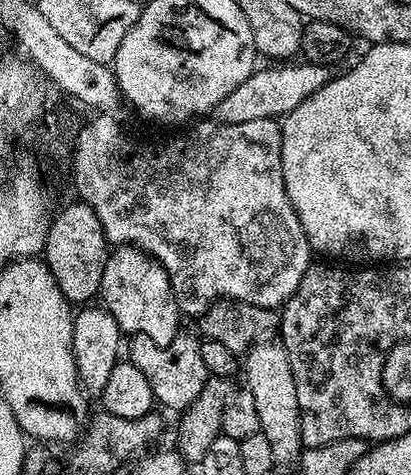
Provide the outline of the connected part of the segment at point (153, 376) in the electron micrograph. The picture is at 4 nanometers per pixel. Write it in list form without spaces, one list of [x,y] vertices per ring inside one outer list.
[[[178,334],[168,347],[157,345],[144,335],[132,335],[129,339],[129,362],[137,365],[141,373],[145,373],[145,381],[149,381],[149,389],[153,389],[156,404],[160,408],[168,407],[169,410],[175,411],[174,413],[182,413],[193,405],[201,389],[205,389],[205,381],[209,378],[205,361],[201,361],[201,342],[192,335]]]

